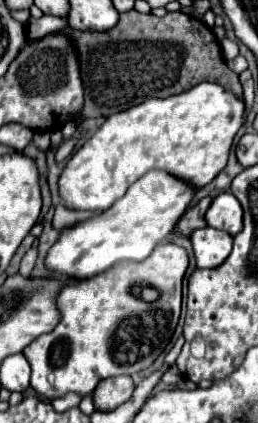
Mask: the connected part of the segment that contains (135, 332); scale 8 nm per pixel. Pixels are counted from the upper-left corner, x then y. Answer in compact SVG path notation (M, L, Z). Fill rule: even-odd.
M166 240L142 262L122 262L92 280L66 286L58 298L58 310L62 312L60 324L24 348L24 356L32 366L30 386L48 400L68 392L86 396L104 378L150 368L168 346L178 324L186 268L186 250ZM136 284L154 286L160 298L152 304L136 298L132 294L132 286Z

